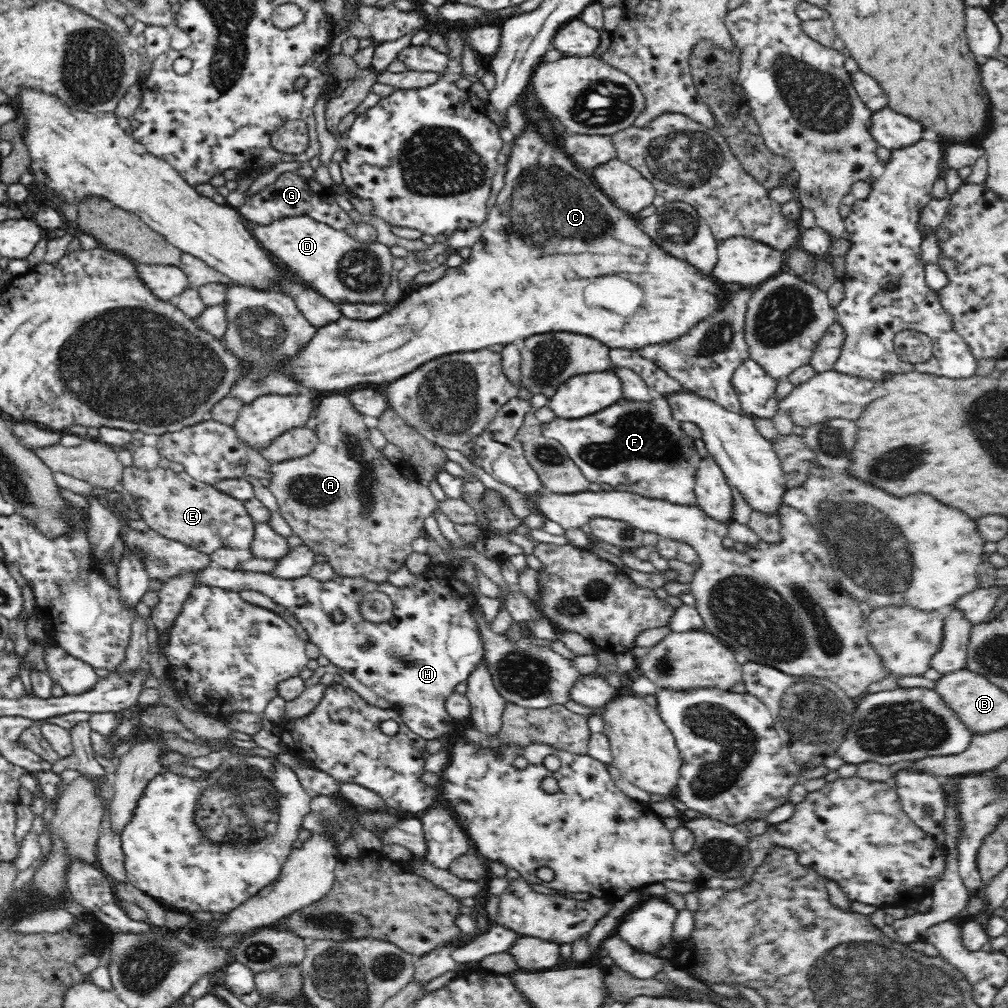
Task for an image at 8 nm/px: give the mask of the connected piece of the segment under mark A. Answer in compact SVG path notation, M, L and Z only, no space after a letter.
M342 394L328 395L322 398L316 409L317 427L315 433L319 441L315 445L315 449L310 454L301 457L294 457L290 460L282 462L271 462L268 468L268 478L270 480L269 490L276 497L279 513L288 522L293 529L294 535L300 537L303 545L314 549L317 554L327 557L327 562L336 570L338 576L364 576L370 581L386 581L390 571L400 570L400 565L405 565L406 560L414 553L412 542L418 538L418 532L424 528L424 521L432 516L436 510L442 511L450 521L457 525L472 524L475 525L477 516L475 510L464 502L461 498L447 498L444 501L434 499L434 495L429 487L420 483L420 480L405 474L399 469L398 463L386 459L382 450L376 448L371 440L368 439L367 426L364 423L364 417L356 412L352 405L347 401L347 396Z

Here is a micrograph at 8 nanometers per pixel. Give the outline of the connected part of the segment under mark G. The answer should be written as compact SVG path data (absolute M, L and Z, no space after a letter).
M293 171L278 174L278 178L272 184L268 184L260 192L248 196L245 204L242 204L242 207L238 209L248 224L264 224L281 216L302 215L314 217L314 220L329 224L338 230L344 230L346 226L355 222L348 211L338 206L332 188L322 186L313 176L302 176L302 174L296 174Z

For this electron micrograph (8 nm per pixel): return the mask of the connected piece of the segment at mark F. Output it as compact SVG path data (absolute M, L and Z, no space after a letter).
M654 394L651 399L621 399L594 414L574 420L555 418L542 424L542 433L562 443L570 458L590 482L609 484L614 490L696 505L695 472L701 459L695 438L673 417L669 400Z

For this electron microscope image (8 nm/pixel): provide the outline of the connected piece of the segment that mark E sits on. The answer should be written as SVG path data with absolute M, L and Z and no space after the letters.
M138 465L126 467L121 488L137 504L136 510L148 527L173 540L180 540L199 552L212 554L222 548L251 549L255 538L255 522L245 501L238 500L213 484L206 484L188 472L169 468L145 469Z

